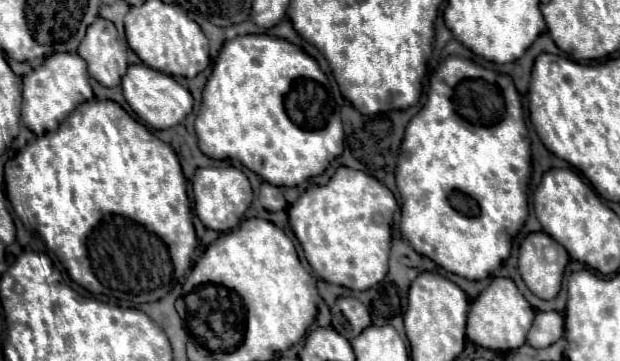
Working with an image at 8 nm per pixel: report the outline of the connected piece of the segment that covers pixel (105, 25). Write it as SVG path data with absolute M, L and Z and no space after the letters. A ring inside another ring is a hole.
M97 18L89 26L79 46L79 56L87 62L89 74L103 86L117 86L126 74L128 47L113 22Z

